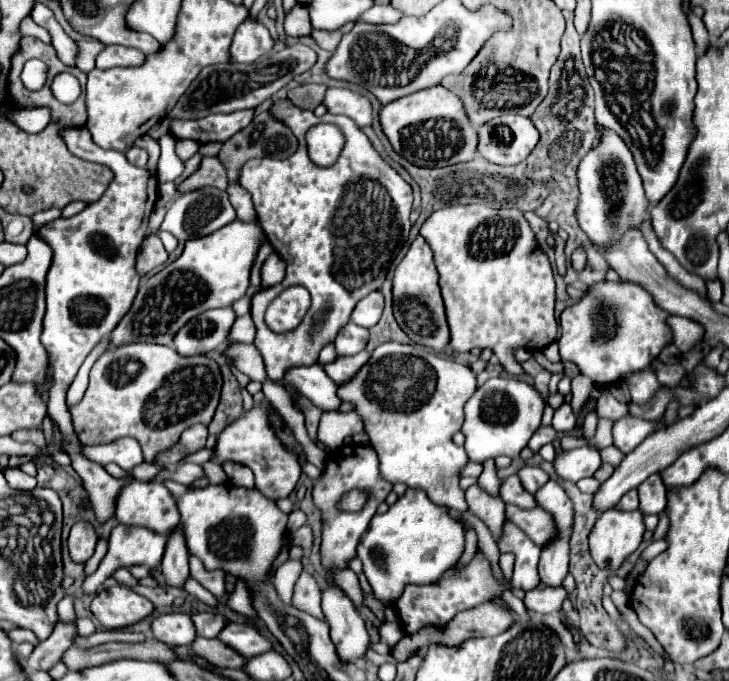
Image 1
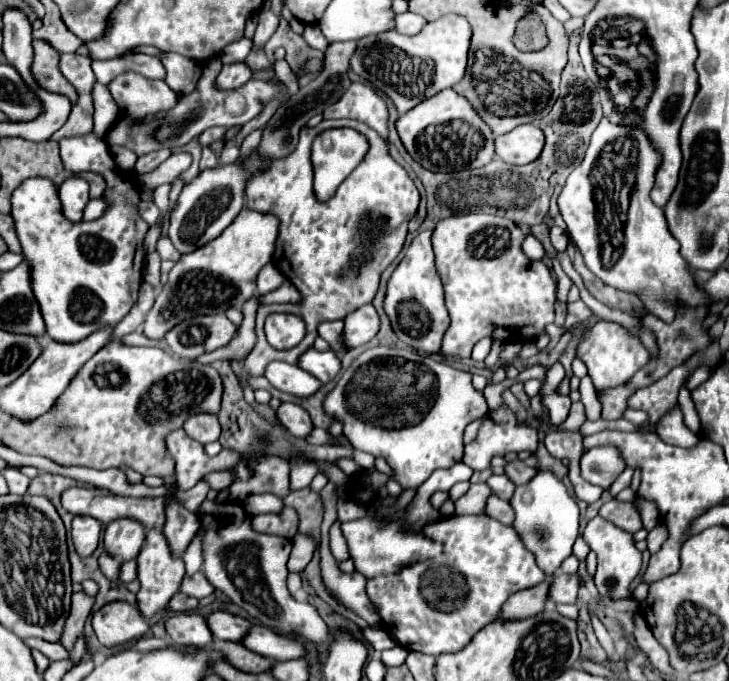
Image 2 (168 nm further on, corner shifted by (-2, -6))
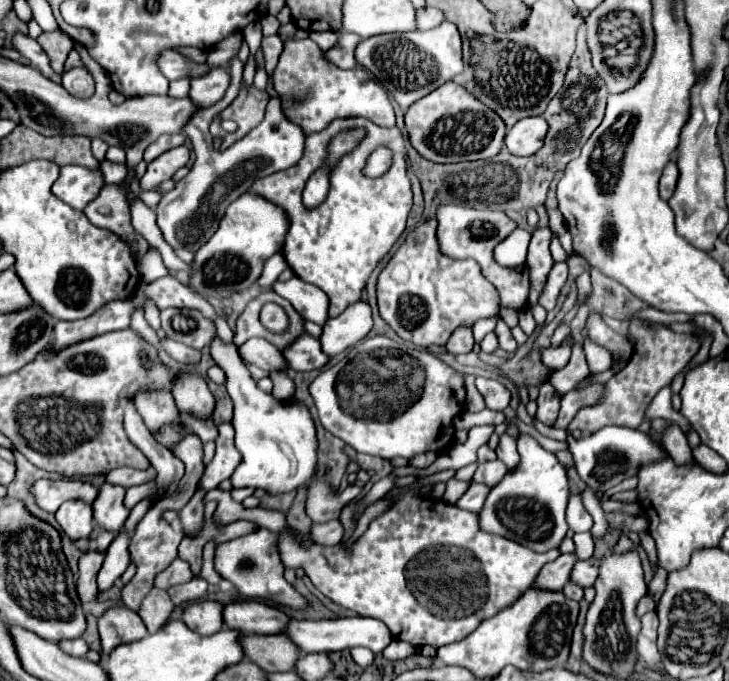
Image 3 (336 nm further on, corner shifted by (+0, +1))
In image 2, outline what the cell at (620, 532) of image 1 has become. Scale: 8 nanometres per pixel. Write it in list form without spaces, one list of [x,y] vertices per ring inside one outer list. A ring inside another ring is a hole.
[[[596,516],[586,524],[582,536],[588,542],[588,546],[598,554],[598,570],[594,574],[594,584],[598,588],[598,594],[604,600],[632,598],[630,584],[640,574],[640,568],[642,568],[642,554],[636,550],[632,534],[624,532],[624,530],[616,528],[612,522]]]

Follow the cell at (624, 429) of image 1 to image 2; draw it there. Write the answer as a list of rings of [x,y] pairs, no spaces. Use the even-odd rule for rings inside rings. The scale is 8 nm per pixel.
[[[676,406],[674,410],[670,410],[656,426],[656,434],[672,446],[680,446],[680,448],[694,448],[700,440],[700,436],[692,434],[686,424],[684,424],[684,416],[682,410]]]

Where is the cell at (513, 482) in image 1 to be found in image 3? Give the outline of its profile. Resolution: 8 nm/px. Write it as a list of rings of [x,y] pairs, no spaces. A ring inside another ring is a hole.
[[[496,459],[496,461],[480,463],[478,469],[476,469],[476,473],[474,473],[474,481],[476,483],[484,483],[488,487],[494,487],[494,485],[498,485],[504,479],[506,473],[508,473],[506,465]]]

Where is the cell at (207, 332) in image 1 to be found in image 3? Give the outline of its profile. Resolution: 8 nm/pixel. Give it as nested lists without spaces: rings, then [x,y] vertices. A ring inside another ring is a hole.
[[[164,309],[162,311],[162,331],[168,339],[180,341],[188,347],[202,349],[210,345],[216,337],[214,321],[206,319],[196,309]]]

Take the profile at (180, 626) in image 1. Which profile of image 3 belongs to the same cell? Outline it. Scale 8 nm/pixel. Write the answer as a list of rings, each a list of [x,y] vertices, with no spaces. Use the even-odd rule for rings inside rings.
[[[216,601],[190,603],[182,613],[182,621],[200,635],[214,635],[224,627],[222,605]]]

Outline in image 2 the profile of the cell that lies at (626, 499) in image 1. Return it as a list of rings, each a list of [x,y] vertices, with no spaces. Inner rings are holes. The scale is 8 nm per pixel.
[[[612,498],[600,508],[600,516],[604,516],[614,526],[620,526],[622,530],[628,530],[632,534],[642,528],[640,514],[634,510],[632,502],[618,502],[616,498]]]

